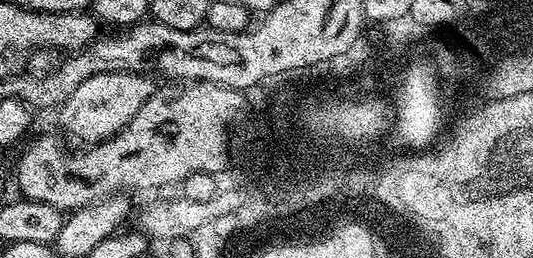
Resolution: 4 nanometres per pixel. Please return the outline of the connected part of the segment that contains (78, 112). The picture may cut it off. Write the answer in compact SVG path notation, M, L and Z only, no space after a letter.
M130 71L129 73L97 73L97 77L89 77L69 93L69 97L58 108L59 123L75 139L80 139L80 144L94 145L102 143L105 139L111 139L116 135L128 121L149 101L149 97L157 89L157 83L150 79L150 74L138 75Z

